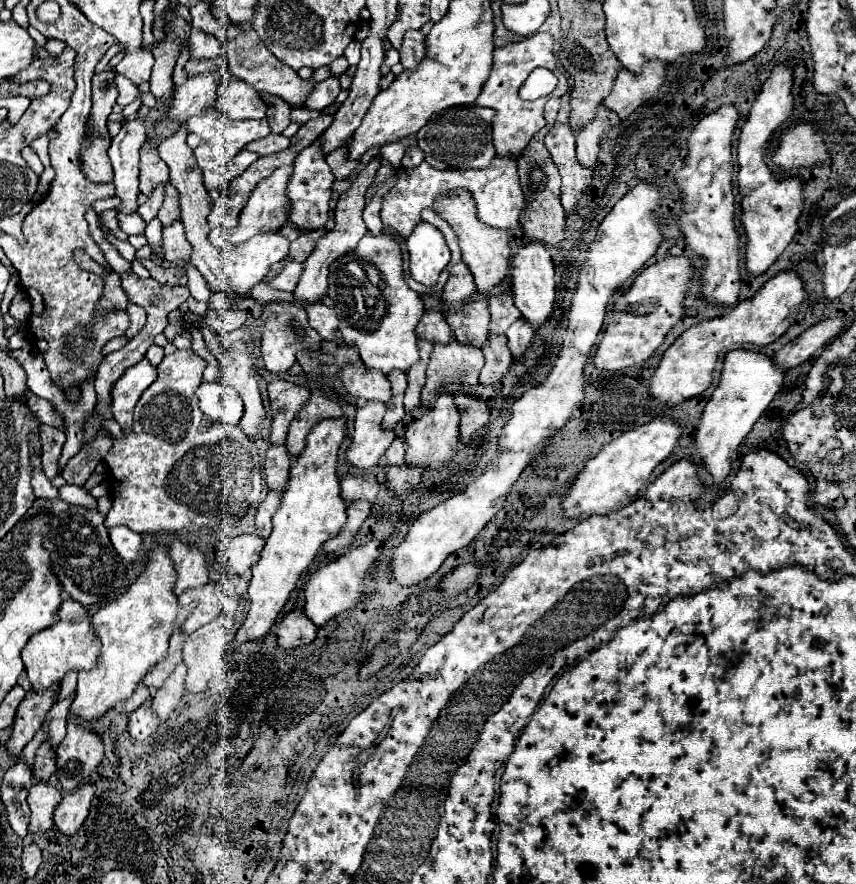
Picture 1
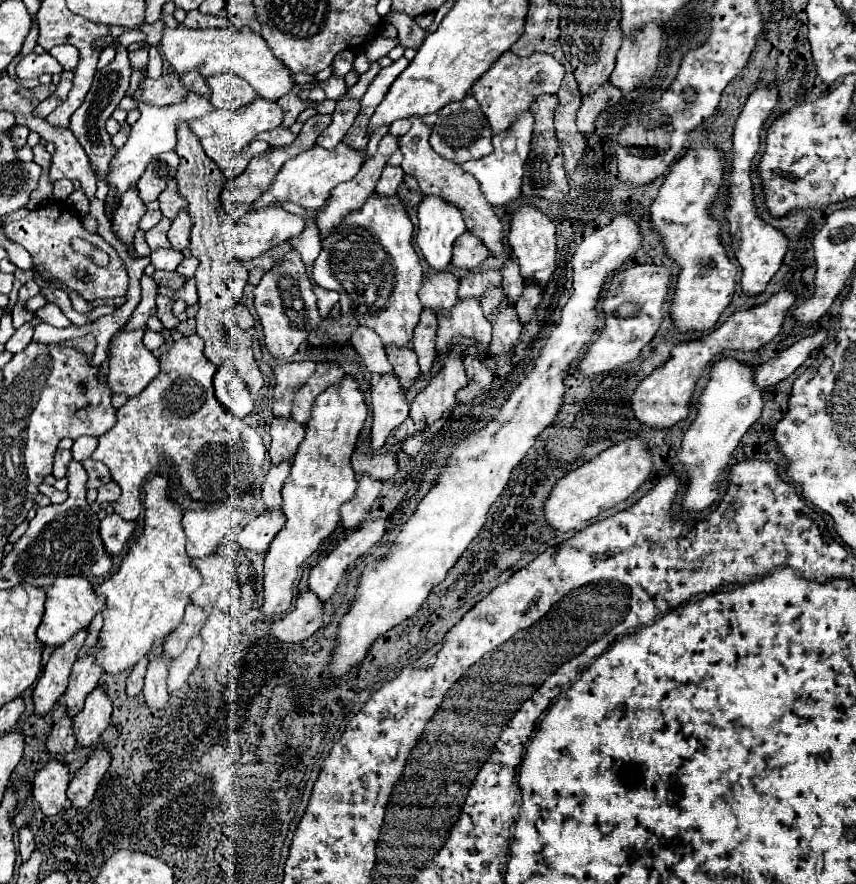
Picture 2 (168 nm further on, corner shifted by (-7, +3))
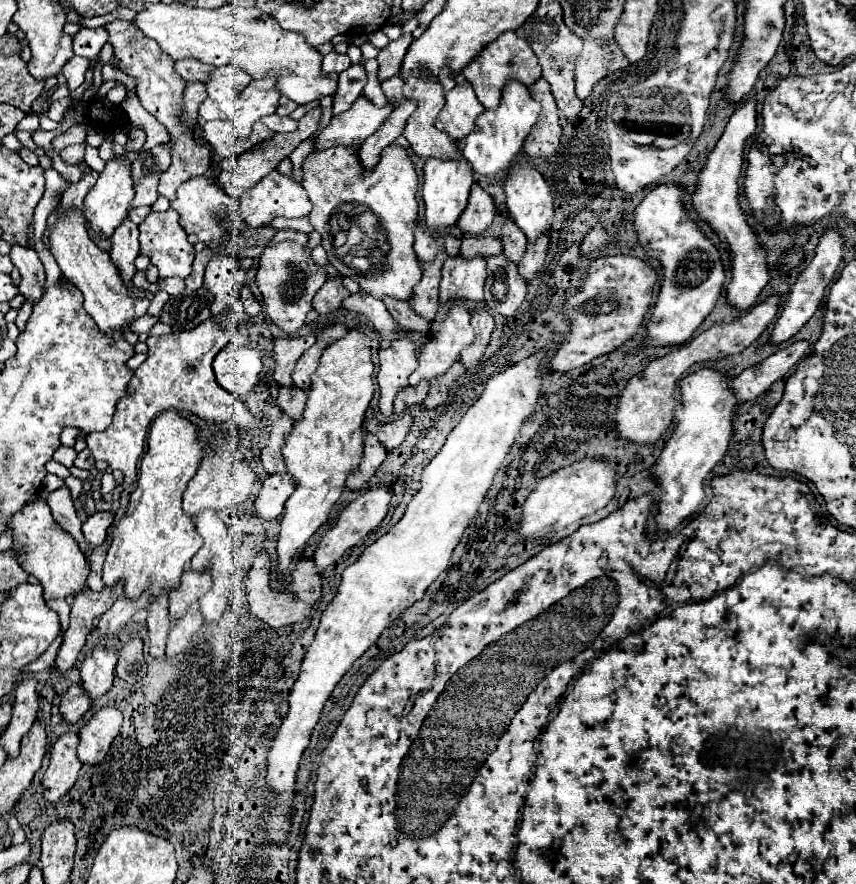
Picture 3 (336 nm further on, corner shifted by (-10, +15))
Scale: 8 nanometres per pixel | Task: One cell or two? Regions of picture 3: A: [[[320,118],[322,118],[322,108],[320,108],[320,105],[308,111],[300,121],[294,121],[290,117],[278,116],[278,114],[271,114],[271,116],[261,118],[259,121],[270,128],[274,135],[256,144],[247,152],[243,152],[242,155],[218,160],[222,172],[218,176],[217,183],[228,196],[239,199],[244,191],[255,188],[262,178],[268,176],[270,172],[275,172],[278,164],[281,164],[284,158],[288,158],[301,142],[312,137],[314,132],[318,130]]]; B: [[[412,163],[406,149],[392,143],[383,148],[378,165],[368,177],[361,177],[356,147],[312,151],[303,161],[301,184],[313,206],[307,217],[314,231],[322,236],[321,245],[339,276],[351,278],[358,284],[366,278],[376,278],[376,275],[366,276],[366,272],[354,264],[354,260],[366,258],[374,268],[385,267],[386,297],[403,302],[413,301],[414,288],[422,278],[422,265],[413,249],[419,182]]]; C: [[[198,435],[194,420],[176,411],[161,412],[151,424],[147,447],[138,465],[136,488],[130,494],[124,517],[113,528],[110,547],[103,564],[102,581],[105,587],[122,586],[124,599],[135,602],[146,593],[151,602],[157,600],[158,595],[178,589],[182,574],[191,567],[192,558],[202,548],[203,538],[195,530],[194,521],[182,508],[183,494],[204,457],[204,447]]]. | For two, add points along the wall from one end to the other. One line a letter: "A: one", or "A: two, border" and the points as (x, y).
A: two, border (299, 121), (292, 131), (274, 133)
B: one
C: one

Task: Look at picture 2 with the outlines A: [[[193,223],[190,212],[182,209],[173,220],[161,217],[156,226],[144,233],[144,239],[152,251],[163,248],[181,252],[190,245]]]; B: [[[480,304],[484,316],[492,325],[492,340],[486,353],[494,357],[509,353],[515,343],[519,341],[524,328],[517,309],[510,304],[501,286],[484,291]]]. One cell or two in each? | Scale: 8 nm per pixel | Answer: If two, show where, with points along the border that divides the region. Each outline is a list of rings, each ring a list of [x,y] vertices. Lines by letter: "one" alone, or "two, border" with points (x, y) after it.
A: two, border (172, 220), (166, 233), (172, 248)
B: one

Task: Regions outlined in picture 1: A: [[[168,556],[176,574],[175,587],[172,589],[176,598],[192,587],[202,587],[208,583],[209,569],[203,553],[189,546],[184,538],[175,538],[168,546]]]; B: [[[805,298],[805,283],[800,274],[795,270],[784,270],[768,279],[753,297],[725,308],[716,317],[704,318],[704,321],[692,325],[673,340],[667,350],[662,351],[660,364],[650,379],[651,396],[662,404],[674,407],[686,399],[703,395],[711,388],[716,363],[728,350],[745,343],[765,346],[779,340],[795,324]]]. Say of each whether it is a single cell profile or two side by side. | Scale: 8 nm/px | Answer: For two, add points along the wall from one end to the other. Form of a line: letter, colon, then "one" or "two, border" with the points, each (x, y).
A: one
B: one

